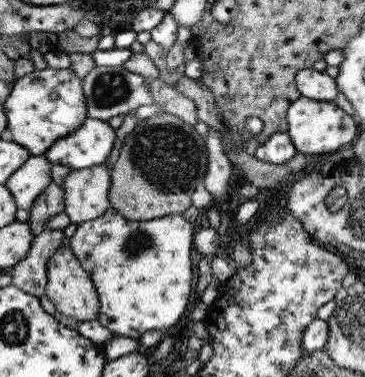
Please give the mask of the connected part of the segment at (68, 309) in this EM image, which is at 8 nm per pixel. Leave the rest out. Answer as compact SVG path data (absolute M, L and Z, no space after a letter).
M60 246L47 263L48 281L46 295L53 302L57 312L79 321L93 321L97 319L100 311L100 300L87 270L80 265L71 247Z

